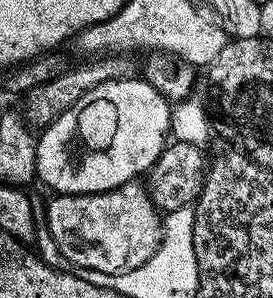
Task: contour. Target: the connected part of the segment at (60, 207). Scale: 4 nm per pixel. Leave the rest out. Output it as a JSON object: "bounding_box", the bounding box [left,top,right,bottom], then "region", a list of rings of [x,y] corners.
{"bounding_box":[43,180,163,275],"region":[[[140,180],[128,181],[123,187],[102,193],[58,193],[50,198],[45,217],[43,213],[44,224],[45,221],[49,224],[58,251],[78,270],[114,275],[135,271],[159,247],[163,217]]]}

